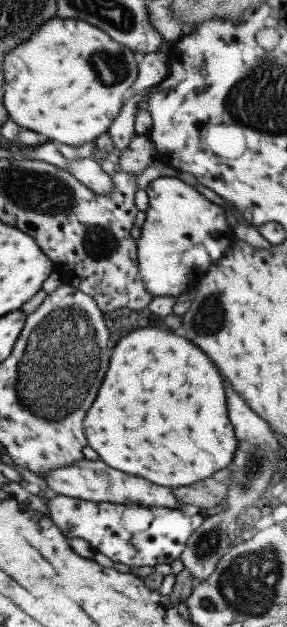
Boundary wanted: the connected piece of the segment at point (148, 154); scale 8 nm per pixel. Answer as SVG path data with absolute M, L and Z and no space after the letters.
M135 134L120 153L119 160L115 162L116 170L127 173L139 173L155 159L154 148L147 135Z

